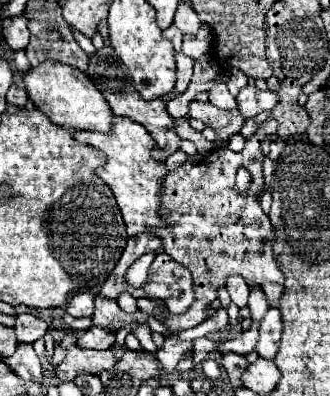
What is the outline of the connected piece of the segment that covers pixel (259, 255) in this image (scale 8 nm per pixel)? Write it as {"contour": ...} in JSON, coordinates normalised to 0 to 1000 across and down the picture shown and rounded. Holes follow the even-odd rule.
{"contour":[[[809,301],[773,346],[748,351],[730,386],[688,371],[652,376],[600,409],[561,409],[533,429],[506,437],[488,477],[488,548],[500,548],[500,578],[458,578],[494,609],[494,634],[555,674],[579,684],[591,760],[567,790],[488,790],[470,795],[500,826],[506,846],[524,851],[542,836],[597,826],[621,811],[621,770],[652,755],[664,725],[682,725],[694,694],[730,694],[748,715],[833,710],[858,715],[858,689],[827,644],[827,573],[815,548],[797,538],[779,487],[797,472],[797,351],[821,351],[839,331],[839,306]],[[742,417],[761,437],[761,467],[748,487],[724,487],[712,472],[712,437]]]}

